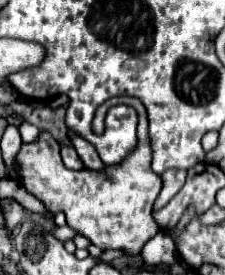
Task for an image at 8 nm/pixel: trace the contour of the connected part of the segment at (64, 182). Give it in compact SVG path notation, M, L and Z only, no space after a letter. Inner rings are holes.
M110 98L104 102L94 116L92 126L95 134L104 131L104 120L110 106L128 104L138 114L136 150L118 166L108 166L106 172L92 172L92 170L68 170L60 158L60 146L52 138L50 132L42 130L34 142L23 143L16 156L20 164L20 184L34 194L48 212L64 212L68 226L80 232L82 236L90 238L94 246L102 250L122 248L130 254L138 254L142 246L158 234L158 226L152 218L152 204L160 192L160 178L150 168L150 144L148 144L148 118L144 104L138 98Z

